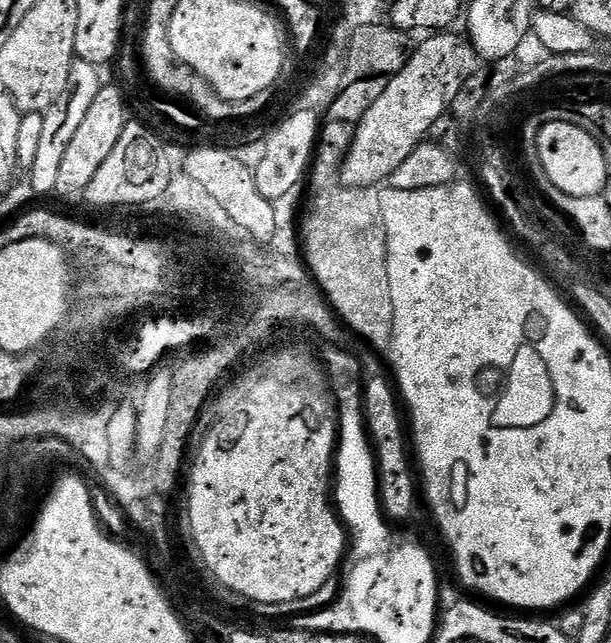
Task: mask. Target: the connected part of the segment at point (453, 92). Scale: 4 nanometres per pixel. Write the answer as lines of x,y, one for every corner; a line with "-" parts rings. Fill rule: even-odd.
432,34
424,41
415,45
412,56
402,67
400,73
393,75
389,86
382,94
382,98
368,110
360,122
355,125
355,136
348,155
344,157
339,169
339,183
343,184
372,184
372,180
385,180
392,178
392,168
408,156
408,148
422,140
423,134
430,131
433,123
452,108
451,104
465,91
467,82
477,75
476,67
482,64
476,49
463,35
448,36
452,34

